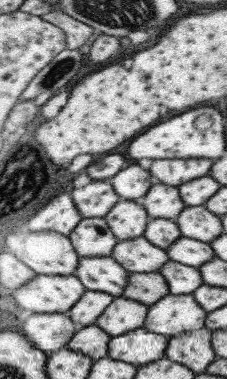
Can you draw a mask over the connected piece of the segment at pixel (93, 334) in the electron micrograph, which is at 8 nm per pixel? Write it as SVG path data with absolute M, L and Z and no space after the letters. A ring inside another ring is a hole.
M89 325L76 328L70 341L66 343L64 349L76 351L89 356L92 361L107 356L106 345L110 341L110 336L98 329L98 326Z

